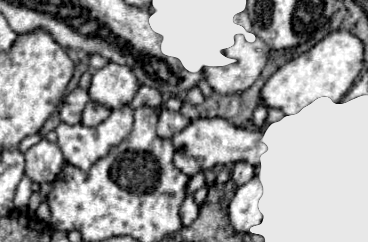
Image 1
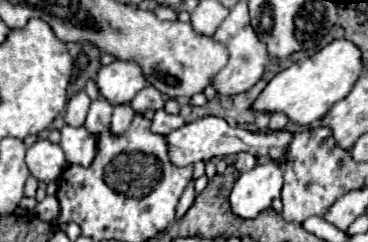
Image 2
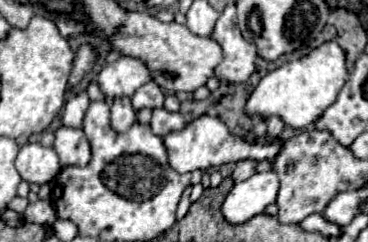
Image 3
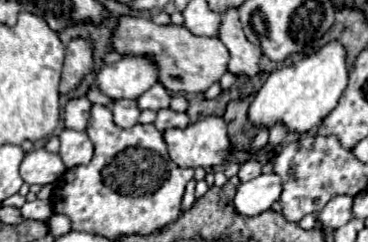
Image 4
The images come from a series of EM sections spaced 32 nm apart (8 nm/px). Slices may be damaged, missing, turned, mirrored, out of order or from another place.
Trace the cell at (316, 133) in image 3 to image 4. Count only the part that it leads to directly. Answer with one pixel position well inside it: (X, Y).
(317, 172)

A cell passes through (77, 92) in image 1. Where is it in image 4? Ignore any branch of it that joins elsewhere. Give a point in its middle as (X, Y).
(78, 110)

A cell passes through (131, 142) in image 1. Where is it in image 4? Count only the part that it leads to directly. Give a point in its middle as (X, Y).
(129, 186)

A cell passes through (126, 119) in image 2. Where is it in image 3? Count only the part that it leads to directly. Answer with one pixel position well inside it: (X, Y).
(122, 114)

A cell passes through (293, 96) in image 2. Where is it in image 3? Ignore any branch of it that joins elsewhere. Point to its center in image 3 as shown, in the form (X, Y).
(298, 93)

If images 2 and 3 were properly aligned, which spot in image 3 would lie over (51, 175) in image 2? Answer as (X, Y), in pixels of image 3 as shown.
(43, 178)

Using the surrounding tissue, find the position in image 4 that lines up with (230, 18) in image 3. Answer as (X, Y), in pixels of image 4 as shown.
(232, 19)

